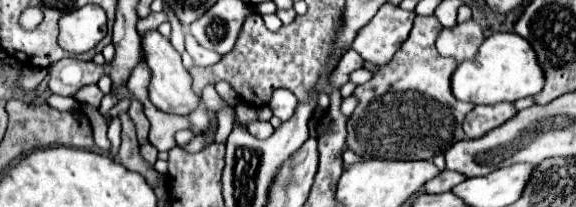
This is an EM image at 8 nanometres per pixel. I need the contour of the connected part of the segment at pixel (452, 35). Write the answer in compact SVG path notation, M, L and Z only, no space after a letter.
M471 18L467 22L455 24L453 28L443 28L437 36L437 50L441 56L451 56L461 62L473 58L483 40L485 36L481 24Z

